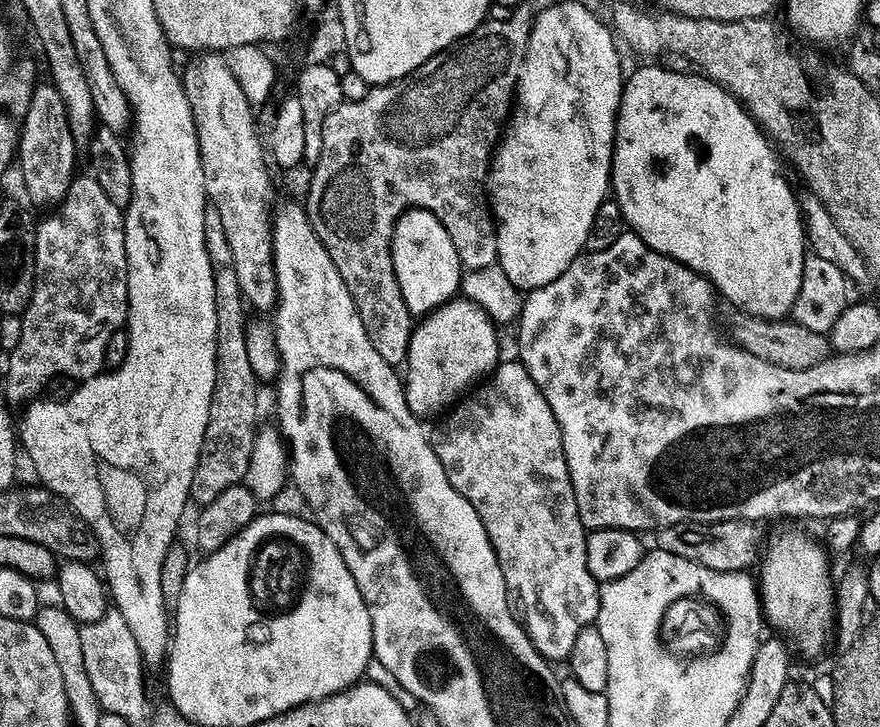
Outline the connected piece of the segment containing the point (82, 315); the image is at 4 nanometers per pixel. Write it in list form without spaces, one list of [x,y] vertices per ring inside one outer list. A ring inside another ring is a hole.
[[[81,175],[73,179],[67,192],[59,201],[57,210],[53,216],[48,216],[41,222],[40,228],[35,229],[36,233],[36,281],[34,282],[34,292],[28,303],[28,309],[23,312],[22,319],[22,342],[18,350],[10,353],[12,365],[8,368],[8,396],[12,400],[24,400],[28,402],[33,399],[35,392],[43,393],[46,385],[57,379],[67,378],[73,382],[83,382],[92,380],[105,371],[104,359],[108,356],[108,347],[112,344],[112,339],[116,336],[116,331],[123,329],[128,323],[128,251],[126,250],[126,238],[128,235],[124,232],[125,213],[108,197],[106,190],[91,175]]]

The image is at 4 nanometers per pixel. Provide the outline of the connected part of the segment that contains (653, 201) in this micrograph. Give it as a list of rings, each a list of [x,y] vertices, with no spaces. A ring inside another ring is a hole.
[[[640,66],[634,78],[626,81],[624,97],[620,103],[620,114],[616,122],[616,155],[612,157],[612,182],[614,200],[620,203],[620,212],[628,219],[633,233],[641,236],[658,254],[670,257],[671,260],[685,264],[700,276],[711,282],[713,289],[720,292],[741,313],[757,316],[763,320],[783,320],[791,313],[798,294],[802,290],[804,262],[809,255],[809,239],[806,235],[806,220],[802,215],[802,204],[796,201],[788,180],[784,177],[784,168],[776,157],[777,149],[773,141],[762,131],[748,115],[747,108],[730,93],[719,88],[713,80],[700,74],[676,74],[653,66]]]

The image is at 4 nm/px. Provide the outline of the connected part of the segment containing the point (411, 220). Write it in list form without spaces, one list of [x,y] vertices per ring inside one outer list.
[[[412,209],[404,213],[396,224],[392,242],[392,257],[395,259],[395,274],[403,300],[413,317],[424,318],[442,305],[457,297],[461,291],[464,267],[458,258],[457,247],[449,231],[434,214],[424,209]]]

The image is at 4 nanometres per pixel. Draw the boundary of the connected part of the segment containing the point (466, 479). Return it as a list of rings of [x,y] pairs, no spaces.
[[[501,363],[491,379],[480,386],[485,388],[477,387],[471,395],[461,399],[451,409],[452,417],[436,433],[433,431],[430,439],[454,490],[478,510],[508,587],[524,607],[522,623],[534,646],[549,662],[567,662],[574,642],[578,642],[578,634],[599,621],[601,585],[587,565],[590,532],[578,510],[562,430],[534,378],[530,378],[523,363],[515,363]]]

